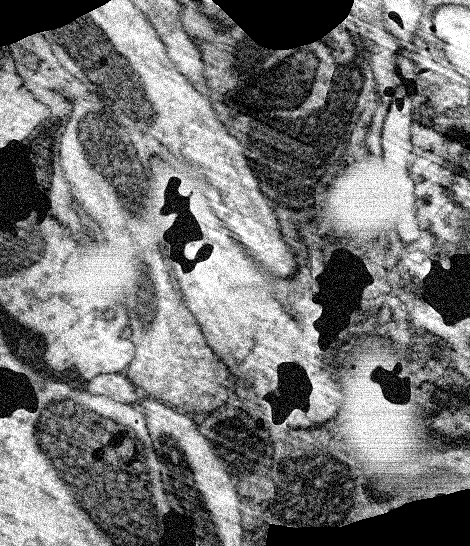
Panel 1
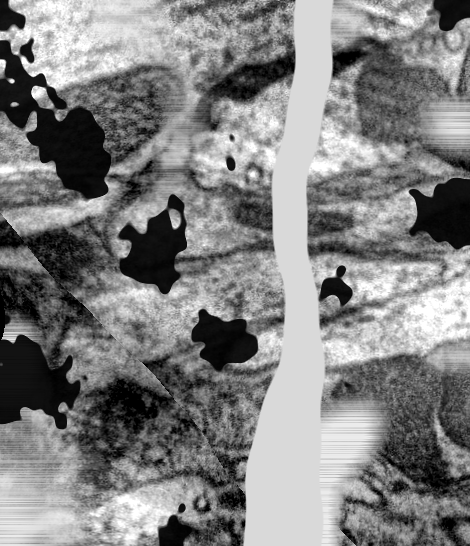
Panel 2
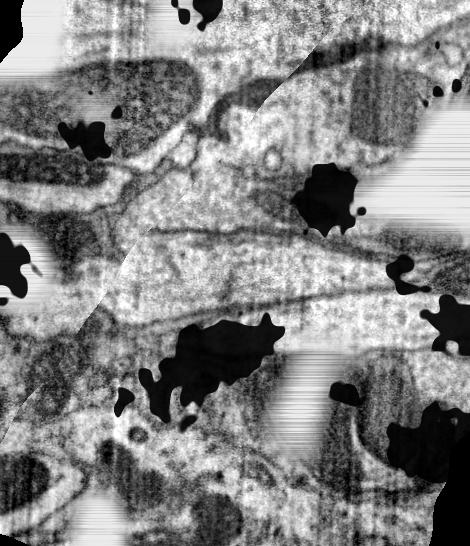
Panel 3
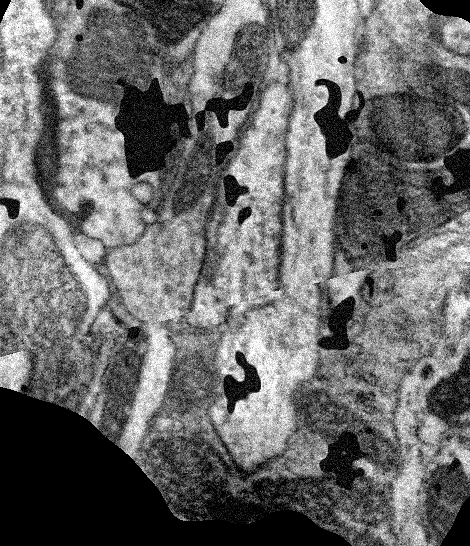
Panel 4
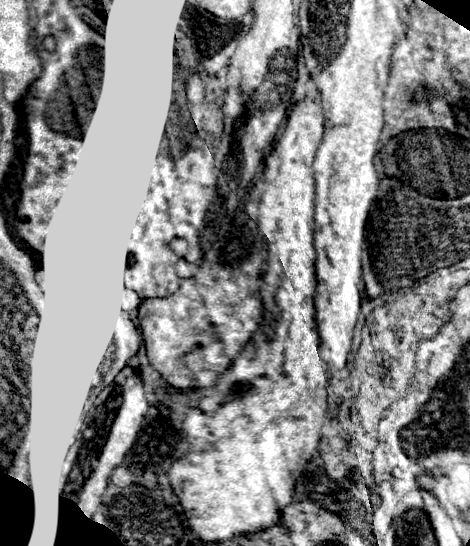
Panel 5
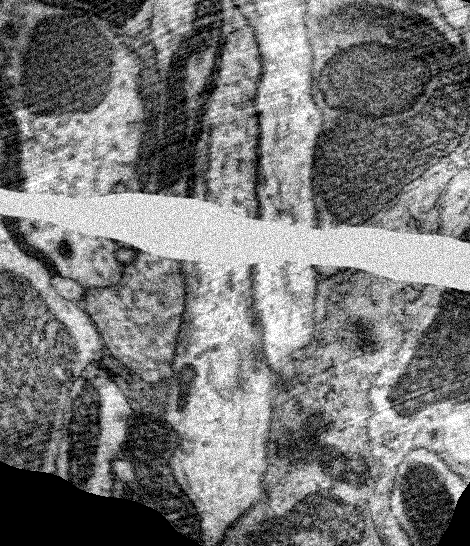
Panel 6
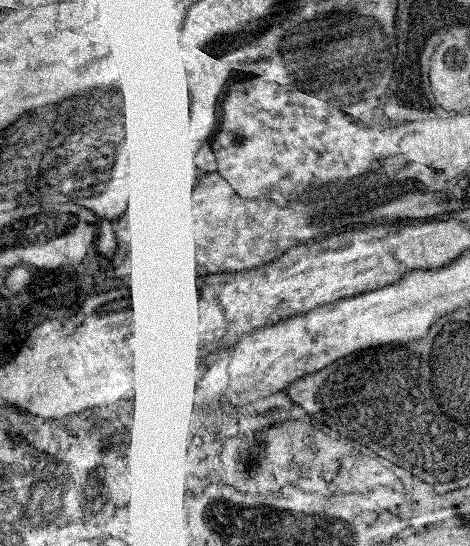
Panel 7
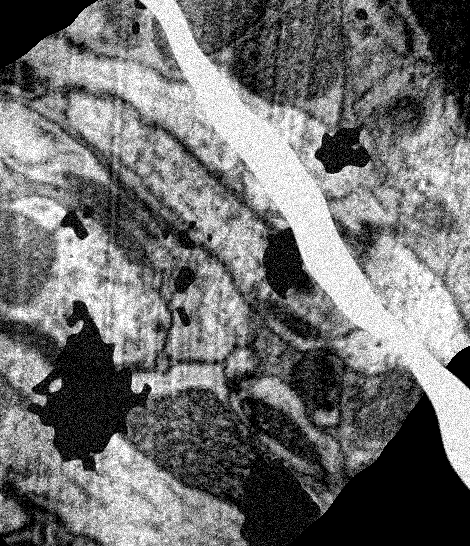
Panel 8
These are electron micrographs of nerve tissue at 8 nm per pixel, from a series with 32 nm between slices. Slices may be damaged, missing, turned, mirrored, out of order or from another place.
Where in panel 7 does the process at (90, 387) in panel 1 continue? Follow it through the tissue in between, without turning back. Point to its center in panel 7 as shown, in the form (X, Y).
(206, 161)

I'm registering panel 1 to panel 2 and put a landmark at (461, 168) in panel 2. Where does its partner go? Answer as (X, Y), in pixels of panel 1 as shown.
(50, 163)

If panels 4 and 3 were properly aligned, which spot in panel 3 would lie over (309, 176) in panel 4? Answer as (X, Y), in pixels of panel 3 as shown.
(320, 321)

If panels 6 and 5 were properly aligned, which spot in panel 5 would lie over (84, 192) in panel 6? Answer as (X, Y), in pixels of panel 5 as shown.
(149, 237)

